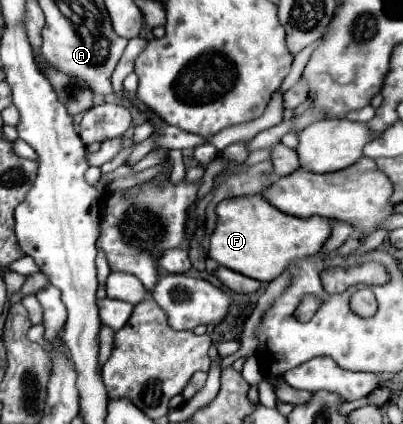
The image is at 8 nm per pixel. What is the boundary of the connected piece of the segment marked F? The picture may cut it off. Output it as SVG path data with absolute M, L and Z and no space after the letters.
M262 195L232 197L224 199L216 207L218 223L210 239L208 257L220 265L234 269L246 277L270 283L294 261L312 257L322 251L324 241L330 237L330 221L324 217L300 219L288 213L282 213Z

